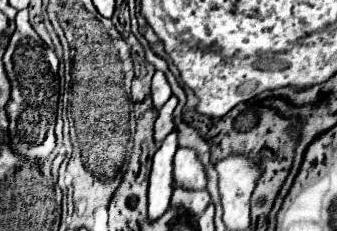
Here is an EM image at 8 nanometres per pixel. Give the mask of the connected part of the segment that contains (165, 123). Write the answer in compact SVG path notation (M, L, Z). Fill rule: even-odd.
M171 97L159 111L159 117L155 121L155 133L153 139L157 145L161 145L161 139L165 139L165 135L169 135L169 131L173 131L173 109L177 105L177 97Z

